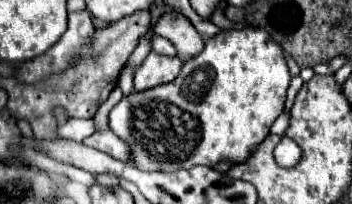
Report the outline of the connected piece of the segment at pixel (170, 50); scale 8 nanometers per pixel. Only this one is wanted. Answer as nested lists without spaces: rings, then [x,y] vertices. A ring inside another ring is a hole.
[[[154,34],[150,42],[152,42],[152,50],[154,50],[156,54],[162,54],[162,56],[176,56],[176,50],[174,50],[174,46],[172,46],[170,40],[166,40],[166,38]]]

